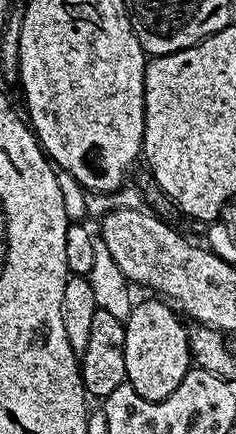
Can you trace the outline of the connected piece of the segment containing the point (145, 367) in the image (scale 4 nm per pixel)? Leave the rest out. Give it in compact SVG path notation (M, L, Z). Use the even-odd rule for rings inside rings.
M151 297L139 302L124 322L126 380L147 401L165 399L183 381L191 369L189 331L181 324L182 316L172 311L168 302ZM163 302L163 303L160 303ZM181 318L181 319L180 319Z

